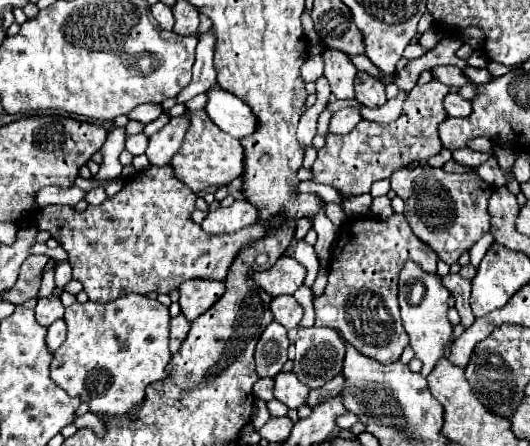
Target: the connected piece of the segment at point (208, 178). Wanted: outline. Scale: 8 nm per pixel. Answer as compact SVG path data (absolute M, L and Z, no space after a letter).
M194 111L190 115L190 129L186 133L186 139L172 159L172 169L176 177L186 183L194 193L210 187L210 185L228 185L236 177L244 173L244 147L240 141L228 137L222 129L218 129L216 123L204 113L204 111Z

